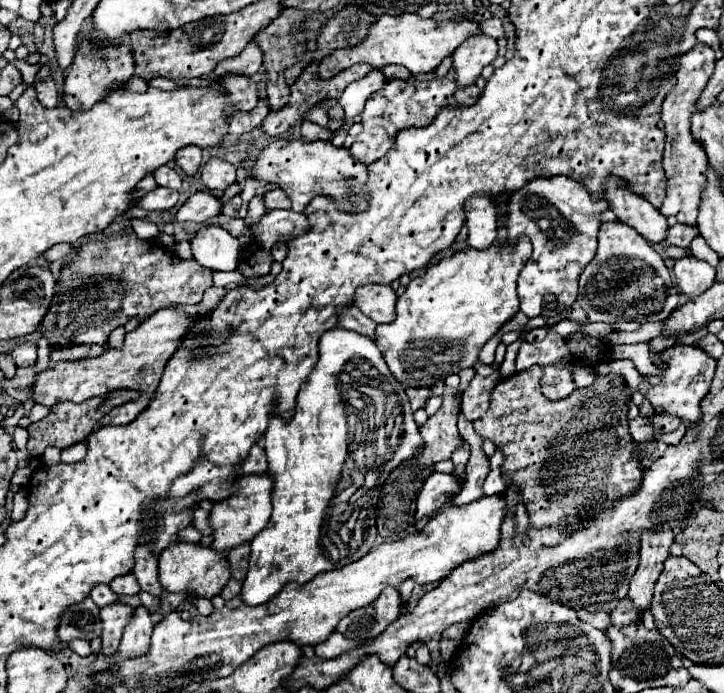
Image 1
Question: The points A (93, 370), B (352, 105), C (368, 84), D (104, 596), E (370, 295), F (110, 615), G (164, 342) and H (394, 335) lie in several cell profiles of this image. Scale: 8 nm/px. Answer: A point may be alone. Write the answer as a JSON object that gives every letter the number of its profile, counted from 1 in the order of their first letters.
{"A":1,"B":2,"C":2,"D":3,"E":4,"F":5,"G":1,"H":6}

